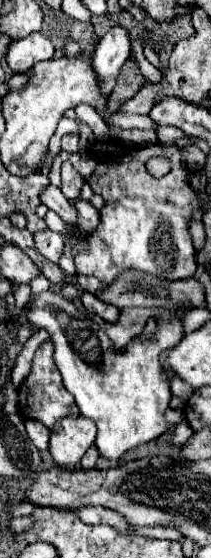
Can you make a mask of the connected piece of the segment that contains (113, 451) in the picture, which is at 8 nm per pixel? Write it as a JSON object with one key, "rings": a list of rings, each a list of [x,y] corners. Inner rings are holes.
{"rings":[[[44,291],[30,295],[26,303],[26,321],[34,331],[48,331],[48,339],[54,343],[54,363],[62,375],[64,385],[74,395],[80,413],[92,419],[98,427],[96,447],[100,455],[114,465],[118,459],[138,445],[144,445],[164,431],[168,423],[164,421],[164,411],[172,397],[168,377],[160,365],[160,353],[172,349],[180,343],[184,335],[182,317],[186,311],[174,311],[170,321],[156,319],[156,331],[150,339],[134,337],[126,349],[114,349],[108,335],[92,323],[92,327],[74,327],[72,319],[82,313],[78,307],[54,291]],[[60,313],[66,313],[66,323],[62,323]]]}

